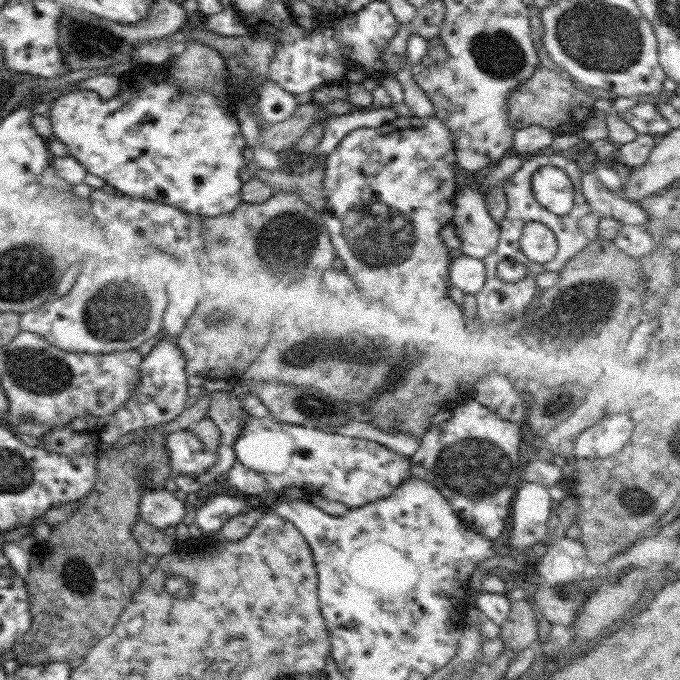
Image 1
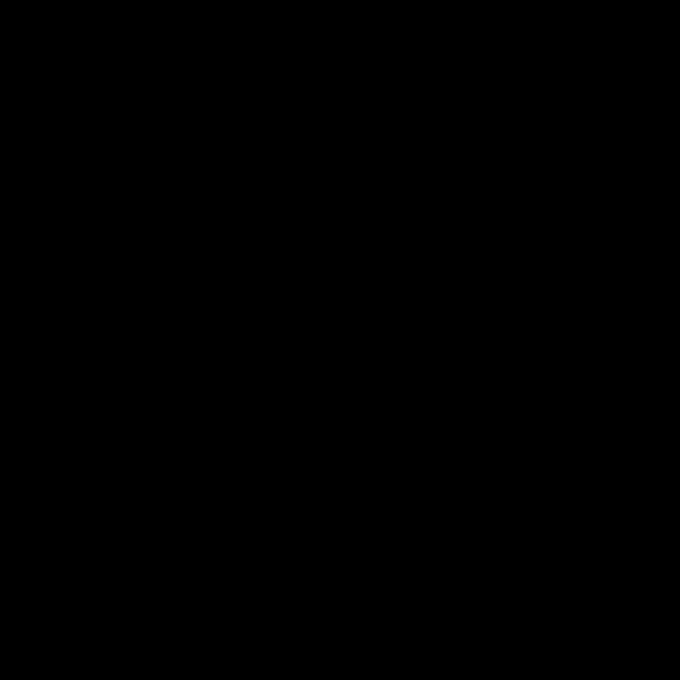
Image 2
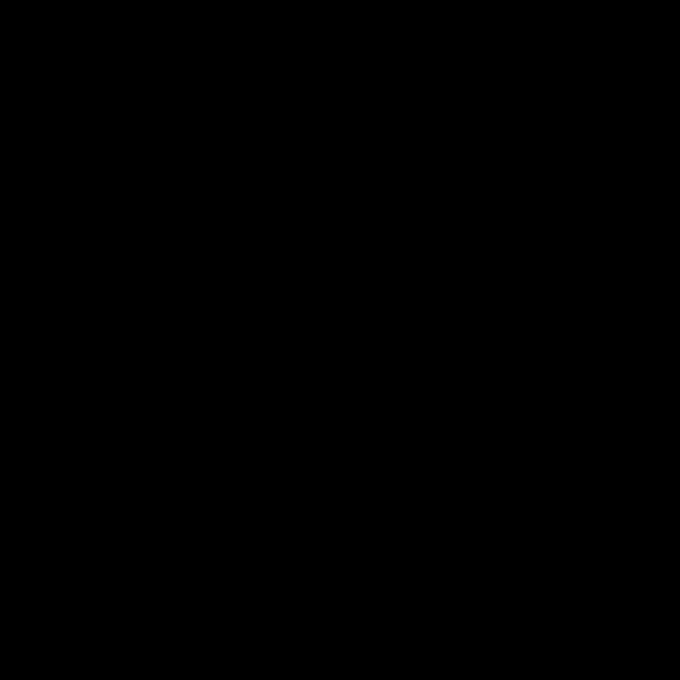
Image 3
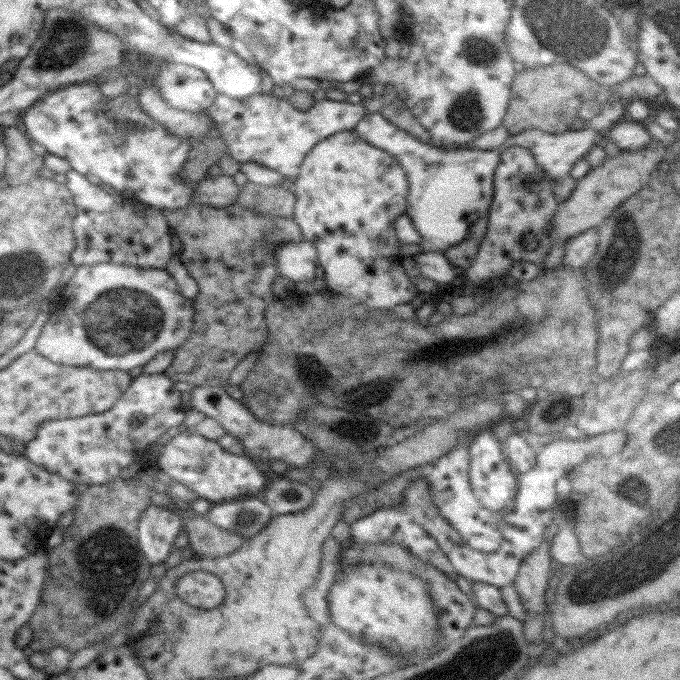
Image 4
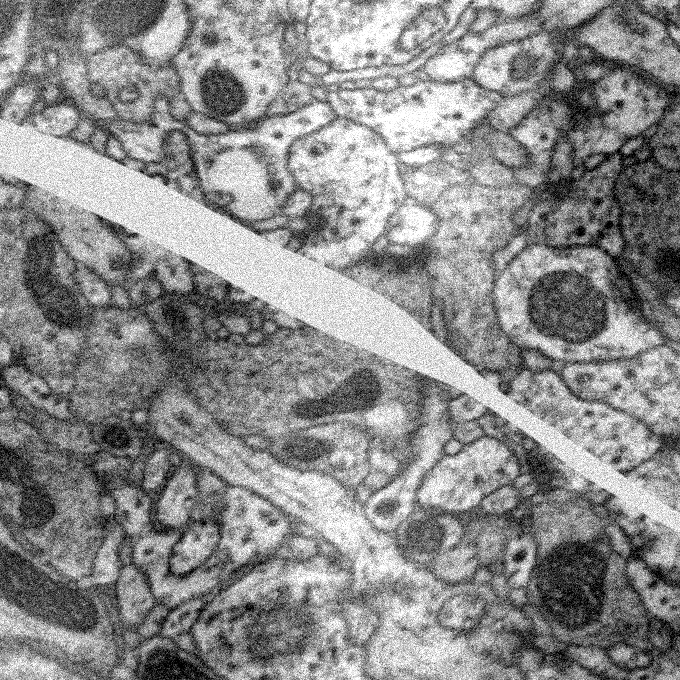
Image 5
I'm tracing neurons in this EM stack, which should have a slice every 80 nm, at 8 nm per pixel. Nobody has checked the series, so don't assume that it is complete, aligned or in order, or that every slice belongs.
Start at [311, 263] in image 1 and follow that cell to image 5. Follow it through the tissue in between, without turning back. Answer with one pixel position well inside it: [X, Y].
[477, 219]

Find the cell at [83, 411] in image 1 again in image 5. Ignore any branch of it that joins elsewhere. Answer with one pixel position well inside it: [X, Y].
[668, 392]

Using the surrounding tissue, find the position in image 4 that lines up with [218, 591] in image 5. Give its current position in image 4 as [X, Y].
[447, 566]

